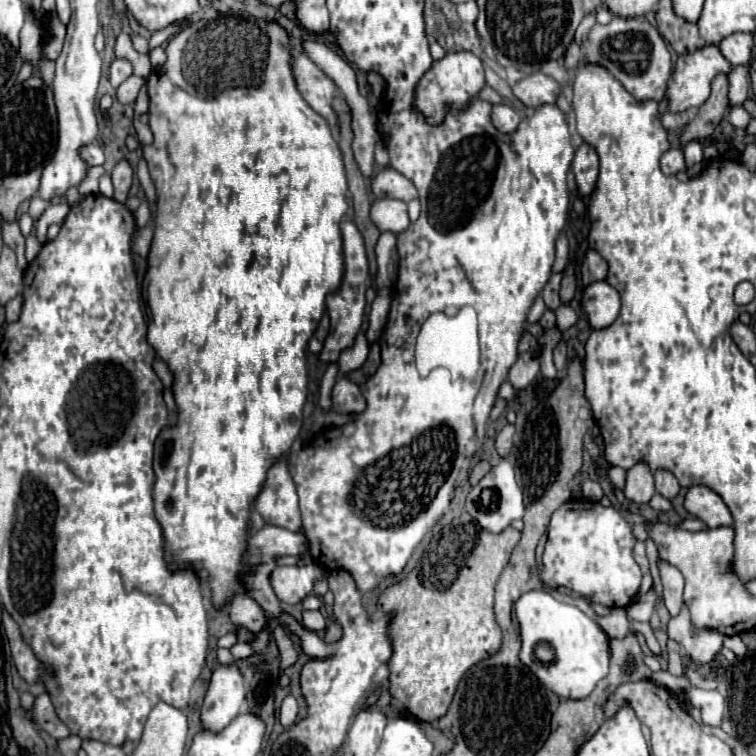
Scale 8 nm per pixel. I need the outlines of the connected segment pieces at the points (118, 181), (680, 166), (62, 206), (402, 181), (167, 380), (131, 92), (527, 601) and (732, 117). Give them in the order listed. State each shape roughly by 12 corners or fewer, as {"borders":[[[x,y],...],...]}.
{"borders":[[[127,159],[113,167],[113,199],[125,203],[133,183]],[[681,149],[661,155],[661,171],[675,175],[685,169]],[[57,203],[37,221],[37,237],[47,239],[51,223],[61,225],[69,213],[67,203]],[[391,167],[371,181],[375,197],[409,201],[417,189]],[[157,357],[153,371],[163,381],[165,389],[171,389],[173,375],[169,367]],[[131,75],[117,87],[117,99],[135,103],[143,79]],[[543,591],[515,603],[521,661],[559,697],[609,669],[609,637]],[[741,105],[729,111],[727,121],[747,125],[749,115]]]}

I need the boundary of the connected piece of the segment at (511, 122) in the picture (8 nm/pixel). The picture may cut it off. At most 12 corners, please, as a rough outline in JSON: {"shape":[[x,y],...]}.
{"shape":[[493,105],[497,131],[513,133],[521,117],[507,105]]}

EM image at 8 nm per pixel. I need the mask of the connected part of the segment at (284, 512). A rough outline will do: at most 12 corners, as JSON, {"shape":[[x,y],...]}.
{"shape":[[285,461],[269,471],[255,509],[271,525],[301,529]]}

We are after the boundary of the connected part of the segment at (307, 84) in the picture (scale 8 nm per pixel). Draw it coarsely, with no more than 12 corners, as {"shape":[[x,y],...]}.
{"shape":[[307,55],[291,57],[297,89],[337,127],[335,83]]}

